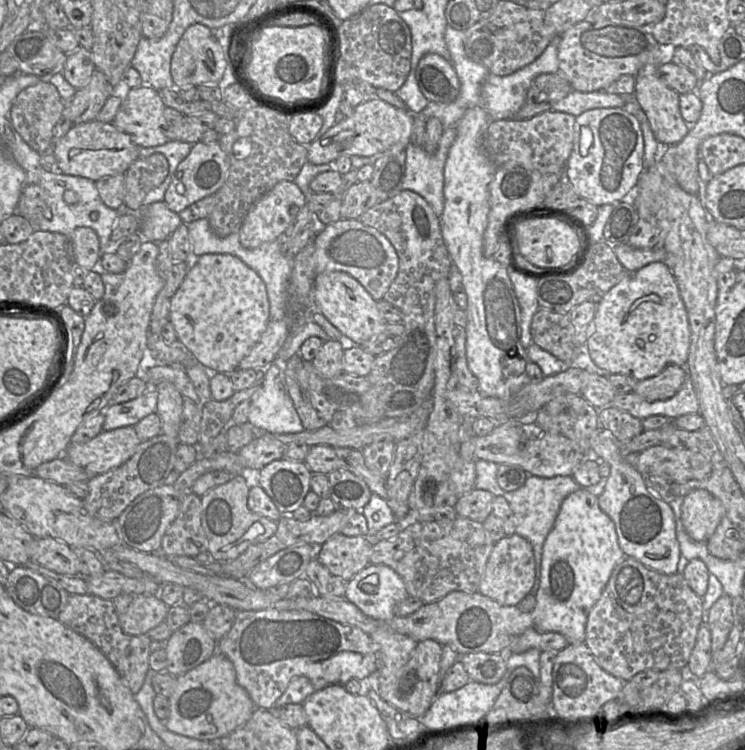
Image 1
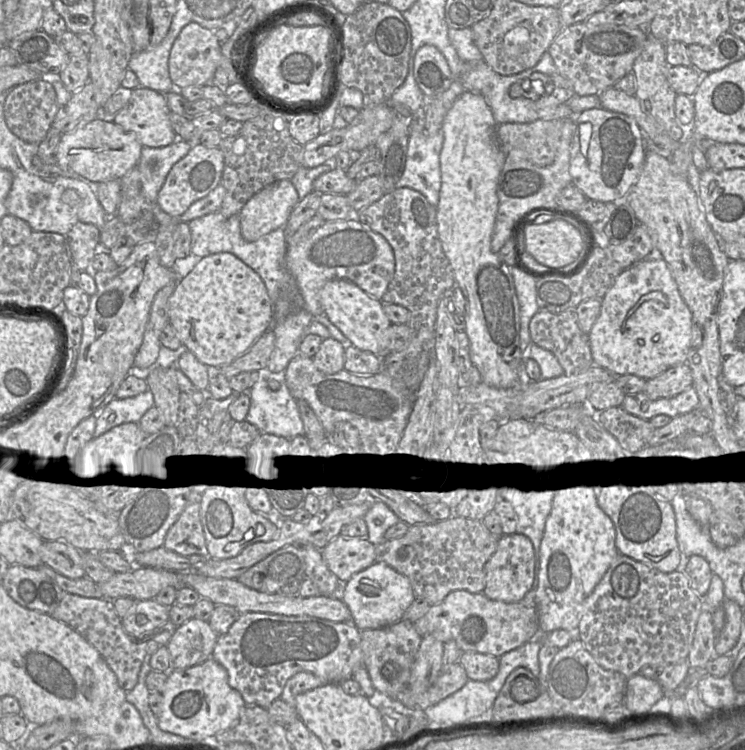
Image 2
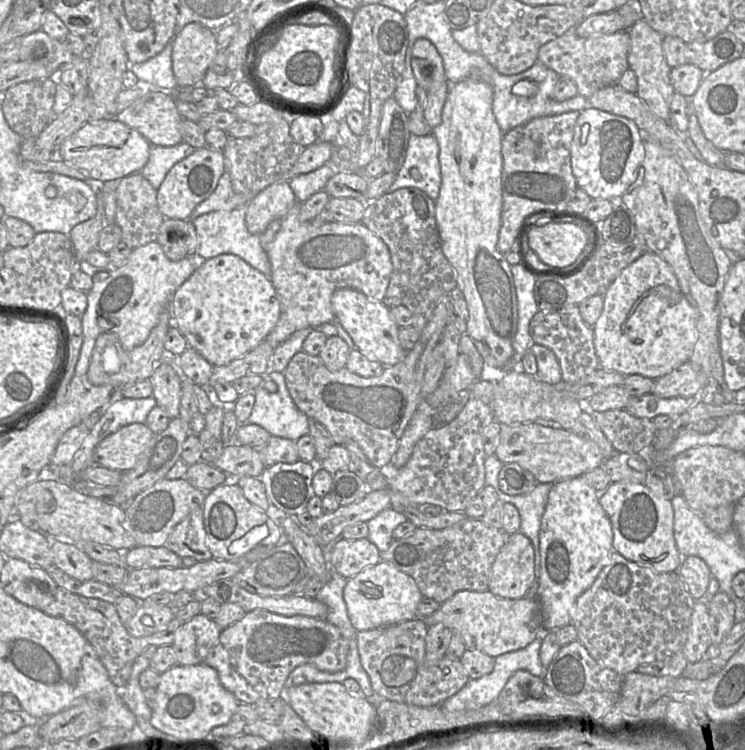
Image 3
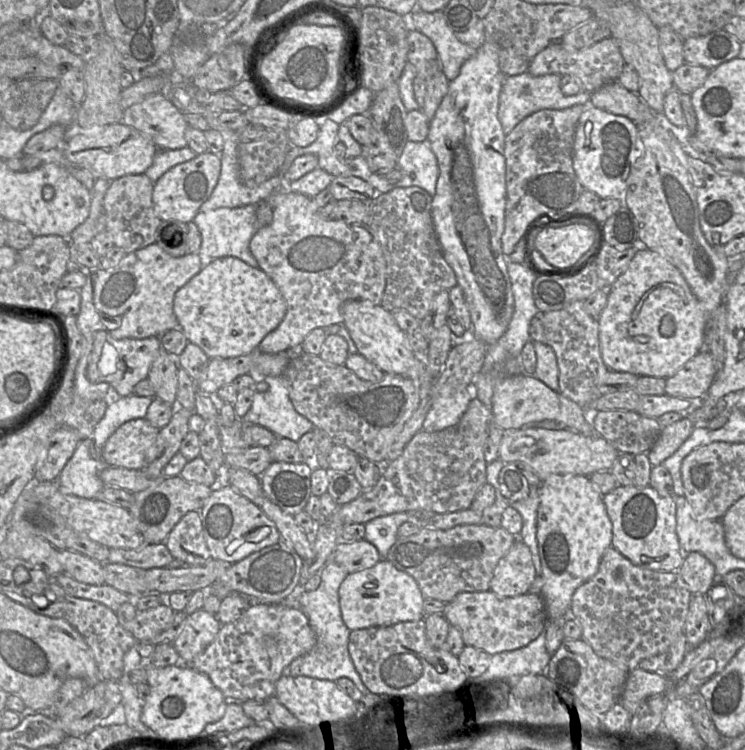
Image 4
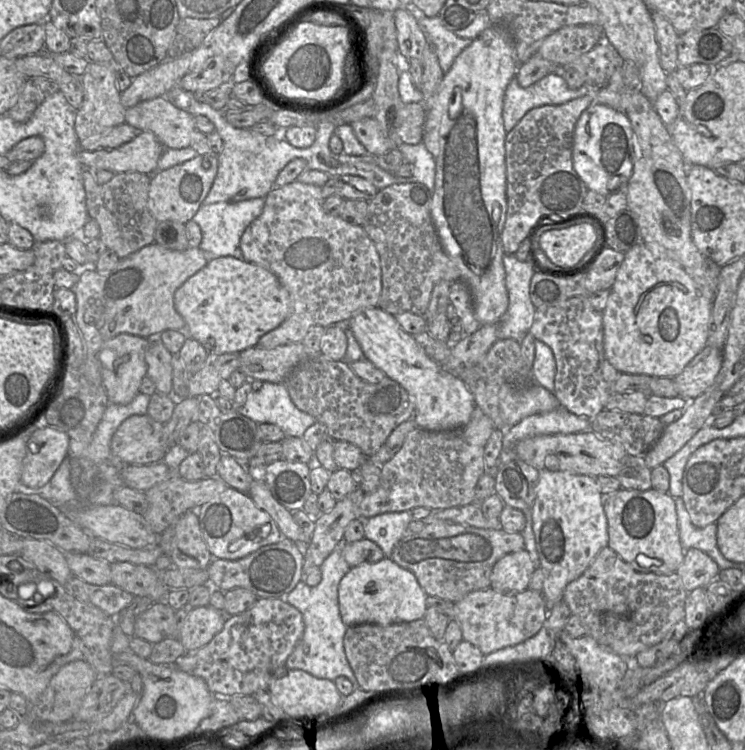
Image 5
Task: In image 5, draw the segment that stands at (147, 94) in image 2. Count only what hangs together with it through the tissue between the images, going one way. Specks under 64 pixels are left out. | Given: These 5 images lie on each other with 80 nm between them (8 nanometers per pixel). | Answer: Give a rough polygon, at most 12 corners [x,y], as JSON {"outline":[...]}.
{"outline":[[164,96],[126,109],[125,122],[165,149],[190,147],[194,116]]}

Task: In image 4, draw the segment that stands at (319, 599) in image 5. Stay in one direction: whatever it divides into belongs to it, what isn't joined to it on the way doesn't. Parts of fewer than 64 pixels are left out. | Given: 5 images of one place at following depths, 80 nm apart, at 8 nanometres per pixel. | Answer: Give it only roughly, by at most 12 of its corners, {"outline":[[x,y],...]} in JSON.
{"outline":[[333,560],[313,591],[297,591],[316,644],[284,670],[289,676],[348,678],[362,707],[377,701],[348,651],[339,587],[349,573]]}

